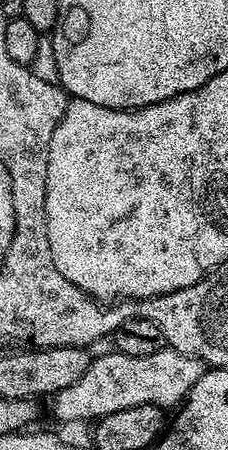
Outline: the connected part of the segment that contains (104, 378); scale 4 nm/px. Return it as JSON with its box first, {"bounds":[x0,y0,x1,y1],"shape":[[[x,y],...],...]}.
{"bounds":[53,349,204,423],"shape":[[[169,349],[148,353],[148,357],[109,354],[102,355],[99,359],[97,356],[84,377],[80,377],[80,381],[68,385],[68,389],[60,389],[53,396],[54,415],[60,422],[78,423],[81,419],[97,421],[108,413],[116,413],[132,405],[151,403],[163,409],[177,408],[204,370],[202,360]]]}

